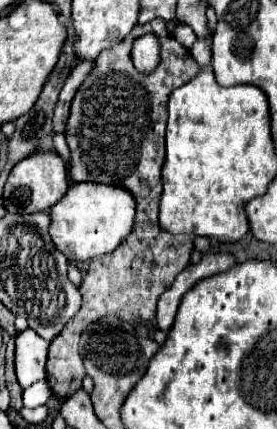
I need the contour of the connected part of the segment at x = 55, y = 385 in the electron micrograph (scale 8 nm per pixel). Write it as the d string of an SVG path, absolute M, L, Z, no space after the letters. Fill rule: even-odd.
M155 18L143 26L135 26L131 30L131 34L127 34L127 38L123 38L123 42L119 42L119 46L105 50L99 54L99 58L95 60L95 68L93 72L87 76L87 80L81 84L81 88L77 90L73 104L71 104L71 116L67 120L67 144L71 148L71 164L69 164L69 172L73 182L101 182L101 184L117 184L117 186L125 186L137 202L137 218L135 218L135 226L133 232L117 246L117 250L113 250L111 254L99 256L95 260L91 260L89 270L79 286L79 292L83 296L83 304L81 310L67 322L67 326L53 338L51 346L49 346L49 354L47 354L47 382L53 390L53 394L61 400L69 398L71 394L75 394L75 390L81 388L83 376L85 376L85 368L83 362L79 360L79 336L81 332L91 324L97 322L99 318L105 316L117 316L123 318L125 322L131 322L133 326L139 324L147 324L155 318L155 304L157 298L167 290L167 286L171 286L171 282L175 280L175 276L187 268L189 260L191 260L191 252L193 252L193 234L170 234L159 226L159 200L161 200L161 190L163 190L163 180L161 180L161 168L165 162L165 122L167 122L167 102L171 92L183 84L189 82L191 78L195 78L199 74L199 64L195 62L195 58L191 56L191 52L181 46L167 30L167 24L161 18ZM145 32L153 32L161 38L161 54L171 54L177 56L175 66L173 68L165 68L165 72L161 70L161 64L155 72L151 74L141 74L135 70L133 62L131 62L131 44L135 38L143 36ZM169 74L169 82L163 82L163 76Z

